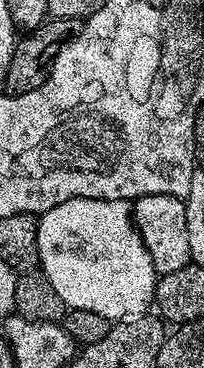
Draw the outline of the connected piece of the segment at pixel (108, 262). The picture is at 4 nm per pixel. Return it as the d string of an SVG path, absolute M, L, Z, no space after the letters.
M72 198L63 204L55 204L55 208L51 208L46 214L42 214L37 218L37 261L40 273L45 274L47 280L51 280L51 288L55 288L55 292L59 292L59 300L63 300L69 310L99 312L99 316L110 320L128 320L150 313L151 307L154 305L159 275L155 264L151 264L151 256L139 236L137 225L133 223L133 211L129 202L95 200L94 198Z

